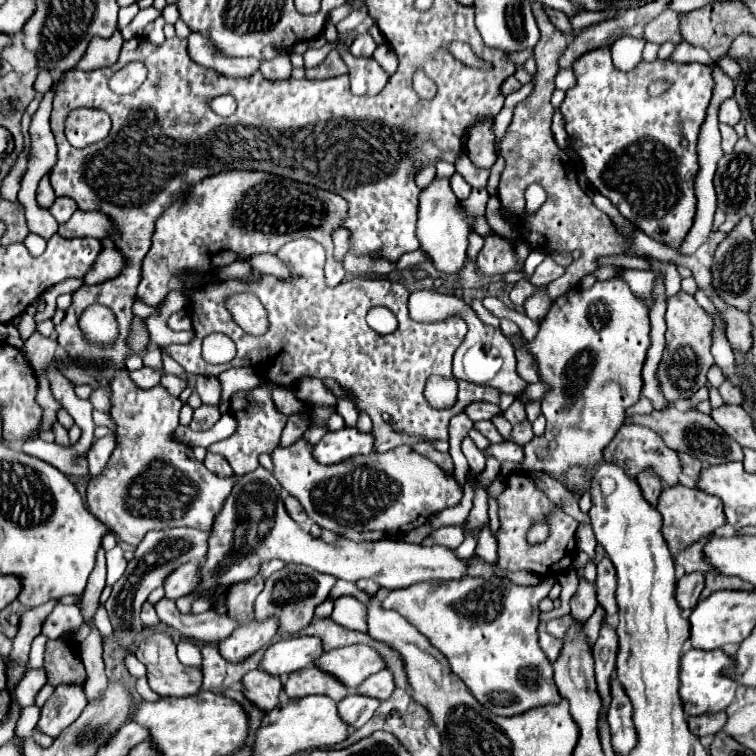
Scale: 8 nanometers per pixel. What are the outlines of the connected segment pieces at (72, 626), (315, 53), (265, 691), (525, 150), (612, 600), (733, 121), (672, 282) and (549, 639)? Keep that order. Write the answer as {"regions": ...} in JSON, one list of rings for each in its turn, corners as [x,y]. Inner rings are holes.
{"regions":[[[[56,604],[56,608],[44,620],[40,634],[48,636],[48,638],[56,638],[64,632],[76,632],[83,622],[82,613],[77,606]]],[[[328,44],[328,46],[320,48],[320,50],[308,48],[308,50],[304,52],[304,68],[314,68],[314,66],[318,66],[318,64],[326,58],[326,54],[330,52],[330,48],[332,48],[332,44]]],[[[252,670],[242,678],[242,694],[262,712],[268,712],[278,706],[282,682],[276,676],[270,676],[262,670]]],[[[532,2],[532,10],[534,10],[534,16],[540,28],[540,40],[534,48],[534,60],[536,60],[538,70],[534,74],[532,94],[520,104],[516,104],[514,120],[508,126],[506,136],[502,138],[502,144],[500,144],[502,156],[506,158],[506,168],[502,172],[497,195],[500,202],[508,201],[512,208],[525,209],[524,191],[532,184],[540,184],[546,190],[548,198],[540,206],[540,210],[536,210],[536,214],[524,212],[524,224],[528,224],[526,242],[530,244],[532,250],[548,250],[548,254],[560,252],[560,250],[562,252],[580,250],[580,257],[566,268],[565,274],[549,283],[548,295],[554,301],[558,296],[575,288],[583,276],[600,268],[598,258],[624,256],[628,246],[626,246],[626,240],[618,234],[618,230],[610,222],[610,218],[602,210],[598,210],[594,202],[578,186],[576,170],[574,170],[570,156],[562,152],[558,144],[554,142],[554,136],[550,132],[550,122],[552,122],[552,112],[554,112],[550,104],[550,96],[554,92],[554,76],[558,70],[556,60],[566,48],[566,36],[548,20],[548,16],[542,12],[540,2]],[[512,168],[516,168],[516,172],[512,172]],[[524,172],[528,172],[528,180],[524,180]]],[[[604,558],[600,564],[597,564],[596,597],[608,617],[614,617],[618,612],[616,588],[617,577],[614,564],[610,562],[610,558]]],[[[728,98],[722,106],[720,106],[720,122],[728,124],[728,126],[736,126],[740,122],[740,110],[734,98]]],[[[649,259],[652,268],[663,273],[664,284],[667,297],[677,294],[681,289],[681,277],[676,269],[676,265],[669,262],[662,262],[654,259]]],[[[540,632],[540,648],[544,650],[544,654],[548,656],[550,662],[556,662],[558,656],[560,656],[560,648],[562,648],[562,642],[556,640],[554,636],[550,636],[548,632]]]]}

